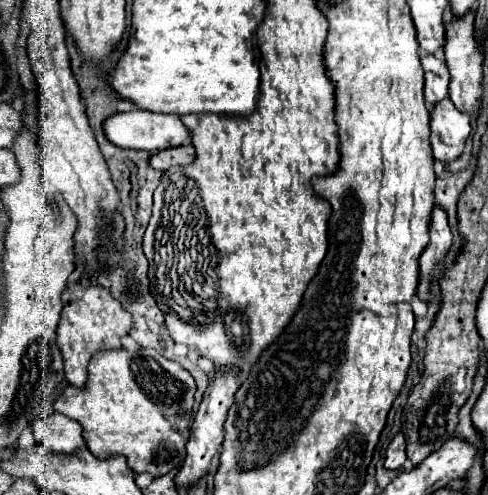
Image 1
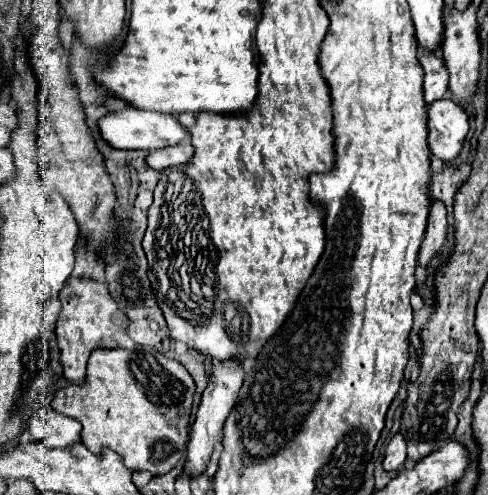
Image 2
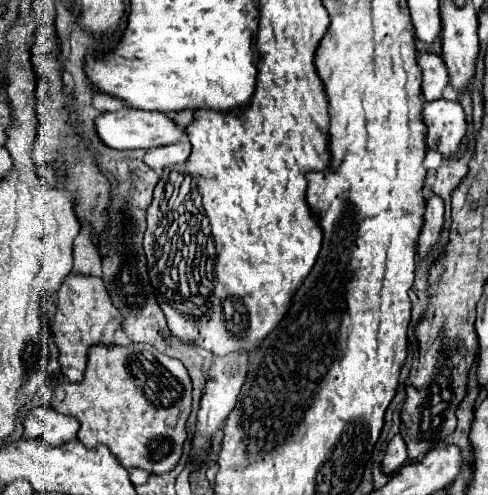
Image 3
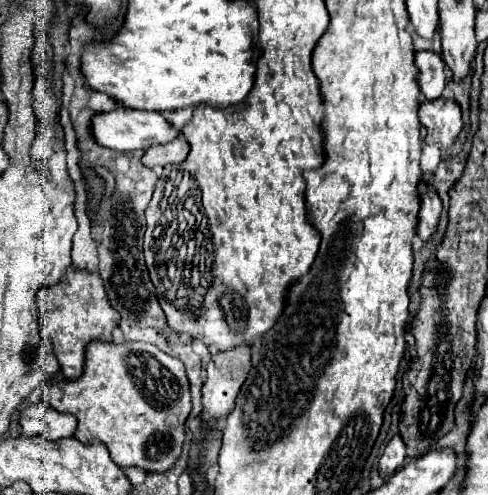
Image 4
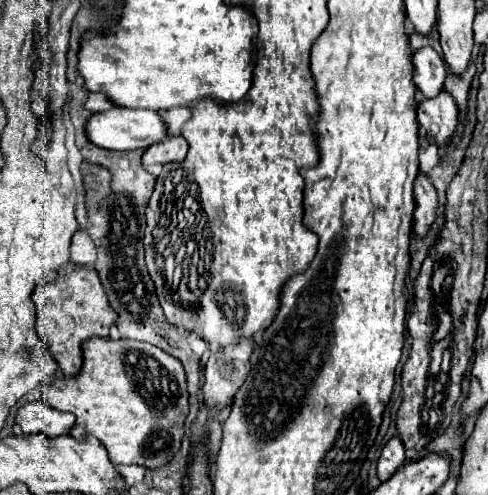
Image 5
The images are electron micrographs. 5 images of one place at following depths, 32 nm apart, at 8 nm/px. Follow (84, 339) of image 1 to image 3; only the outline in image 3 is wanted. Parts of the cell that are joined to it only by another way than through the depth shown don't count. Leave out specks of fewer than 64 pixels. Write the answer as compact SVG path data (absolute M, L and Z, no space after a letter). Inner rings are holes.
M70 274L64 278L64 284L58 288L56 294L44 294L40 298L42 310L56 306L52 316L46 316L46 332L54 338L58 346L58 362L62 366L64 376L70 382L80 382L84 378L88 348L94 344L114 344L114 330L122 328L122 314L114 308L104 282L98 276L84 276L84 274Z

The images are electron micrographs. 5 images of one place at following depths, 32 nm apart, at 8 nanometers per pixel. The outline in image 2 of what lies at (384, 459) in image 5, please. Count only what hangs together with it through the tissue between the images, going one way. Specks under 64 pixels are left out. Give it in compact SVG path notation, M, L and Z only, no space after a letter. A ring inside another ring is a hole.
M396 434L386 446L386 456L384 456L382 466L386 472L394 472L402 468L404 462L406 462L406 440L402 438L402 434Z

